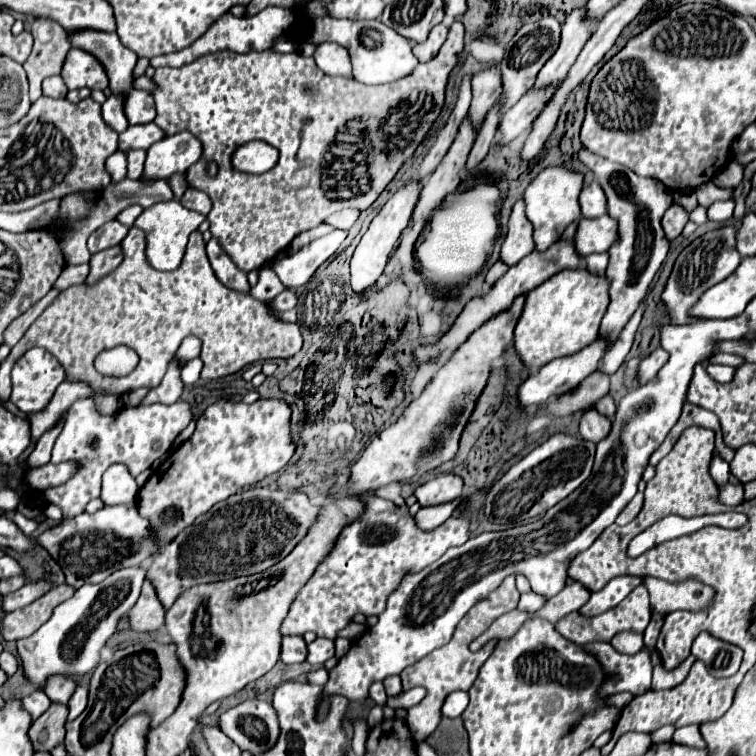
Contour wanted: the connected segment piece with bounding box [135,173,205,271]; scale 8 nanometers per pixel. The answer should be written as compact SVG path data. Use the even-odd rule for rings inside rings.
M176 173L167 180L175 197L171 201L161 201L161 203L155 203L155 205L147 207L141 213L141 217L135 221L135 227L139 227L139 229L145 231L145 239L147 239L147 259L149 259L151 267L157 269L157 271L173 271L173 269L179 267L181 257L185 253L185 245L187 245L189 235L205 221L205 217L201 213L195 213L195 211L185 209L181 205L181 195L188 188L185 175Z

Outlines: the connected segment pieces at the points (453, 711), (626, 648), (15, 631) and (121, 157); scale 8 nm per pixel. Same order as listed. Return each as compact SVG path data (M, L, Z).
M453 691L445 699L445 703L441 707L441 715L449 717L449 719L455 719L465 711L467 703L469 703L469 695L465 691Z
M631 632L618 633L611 640L611 645L619 653L635 655L635 653L639 653L643 649L643 635L635 635L635 633Z
M57 585L49 593L45 593L37 601L33 601L31 605L7 613L3 617L3 627L1 627L3 639L5 641L19 641L23 637L29 637L31 633L35 633L51 617L53 609L57 605L67 601L73 593L75 593L73 587Z
M115 151L111 157L107 157L107 171L111 175L111 183L119 183L125 179L125 173L127 173L127 157L123 151Z

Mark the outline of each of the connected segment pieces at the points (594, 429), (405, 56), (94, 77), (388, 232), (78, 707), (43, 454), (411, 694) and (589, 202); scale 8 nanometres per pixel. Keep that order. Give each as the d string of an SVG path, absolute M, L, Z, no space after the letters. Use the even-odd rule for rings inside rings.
M589 409L581 419L579 431L581 431L583 439L599 443L599 441L603 441L603 437L607 437L607 433L611 433L611 421L605 415L601 415L599 411Z
M327 15L317 17L311 21L309 39L315 43L335 41L335 43L347 47L351 61L353 61L353 77L367 85L381 85L381 83L397 81L409 73L413 73L413 69L419 65L419 59L413 55L411 41L405 39L403 35L395 33L395 29L389 29L379 19L345 21L345 19L335 19L335 17L327 17Z
M71 49L67 53L67 59L61 69L61 77L67 85L67 89L107 89L109 81L105 75L103 65L91 57L87 51L81 49Z
M411 181L407 183L405 187L401 187L387 203L385 207L377 213L377 217L371 221L367 233L361 237L355 253L353 253L353 259L351 259L351 289L355 293L363 293L365 289L369 289L371 285L375 285L375 281L381 277L387 261L389 261L389 255L391 251L395 249L397 245L397 239L401 235L401 231L409 225L409 219L411 219L411 213L413 213L413 207L419 199L419 191L421 191L421 185Z
M77 687L77 689L73 691L67 707L69 707L69 717L67 717L67 721L77 719L77 717L81 715L81 711L87 707L87 687Z
M61 421L59 425L55 425L51 431L47 431L47 433L37 441L37 447L35 447L35 449L31 451L31 455L27 457L27 465L29 465L29 467L41 467L41 465L49 463L53 443L55 443L57 435L61 433L61 427L63 427L63 421Z
M413 687L413 689L409 689L409 691L401 691L399 695L393 695L393 697L389 697L389 705L393 707L393 709L397 709L397 707L403 707L403 709L409 709L409 707L413 707L413 705L417 705L421 699L425 697L425 689L423 687Z
M593 181L591 185L583 187L581 197L579 197L579 205L581 205L581 213L583 217L601 217L607 211L607 197L601 189L601 185L597 181Z

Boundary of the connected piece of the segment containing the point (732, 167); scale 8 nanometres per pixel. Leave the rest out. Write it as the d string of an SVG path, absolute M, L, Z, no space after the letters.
M731 159L723 170L719 169L712 180L718 187L737 187L743 181L743 171L745 167L737 159Z

